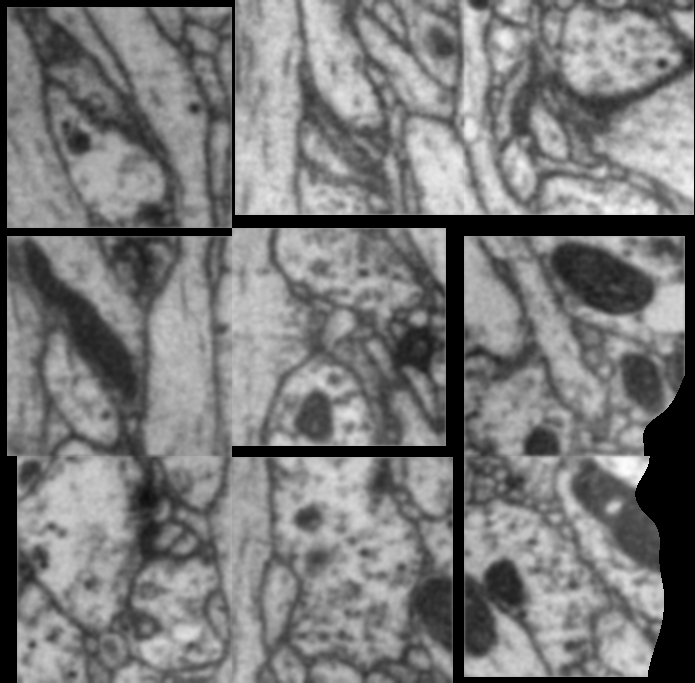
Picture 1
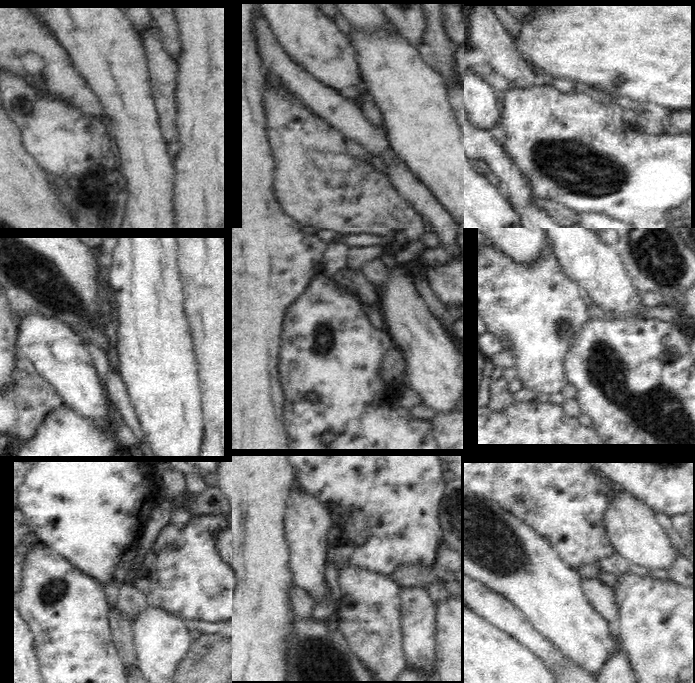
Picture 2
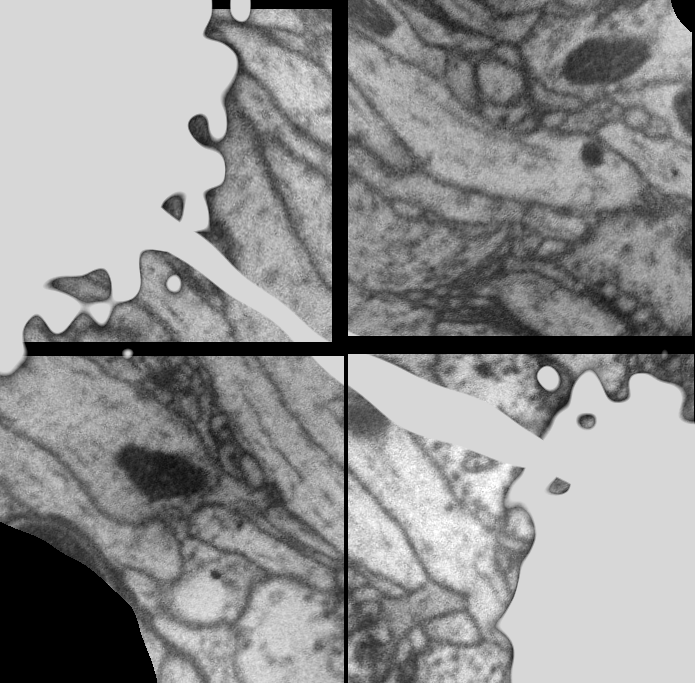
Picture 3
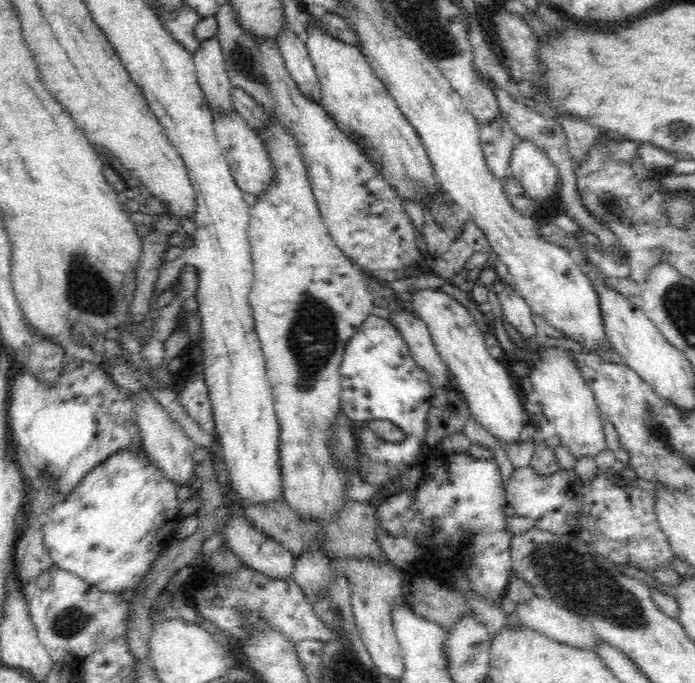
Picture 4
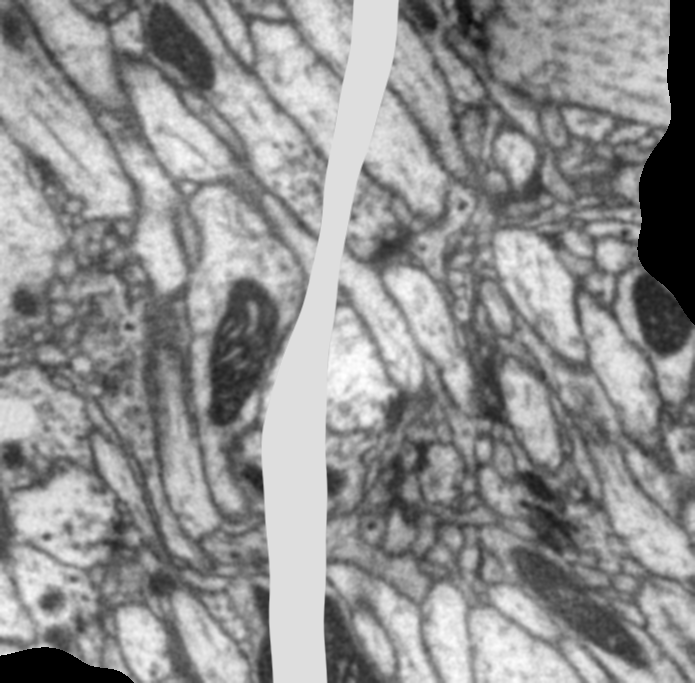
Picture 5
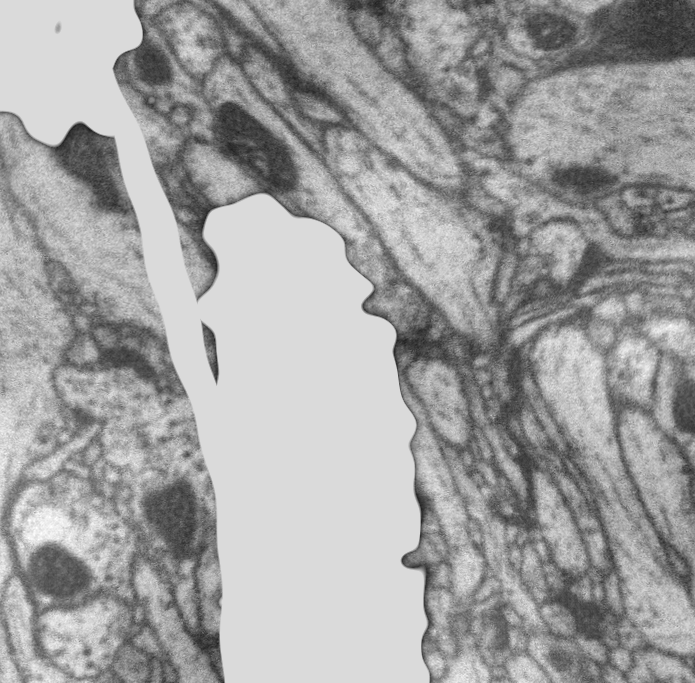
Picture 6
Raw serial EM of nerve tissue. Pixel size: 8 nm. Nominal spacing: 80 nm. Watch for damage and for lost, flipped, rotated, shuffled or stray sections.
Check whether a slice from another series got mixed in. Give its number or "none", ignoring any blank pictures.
none

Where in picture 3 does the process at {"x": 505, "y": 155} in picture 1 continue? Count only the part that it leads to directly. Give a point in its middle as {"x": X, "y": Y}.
{"x": 495, "y": 79}

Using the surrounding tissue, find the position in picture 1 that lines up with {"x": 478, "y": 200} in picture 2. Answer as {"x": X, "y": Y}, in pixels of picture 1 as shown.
{"x": 496, "y": 299}

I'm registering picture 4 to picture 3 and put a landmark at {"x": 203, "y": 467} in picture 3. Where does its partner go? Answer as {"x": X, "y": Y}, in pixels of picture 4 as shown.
{"x": 137, "y": 303}

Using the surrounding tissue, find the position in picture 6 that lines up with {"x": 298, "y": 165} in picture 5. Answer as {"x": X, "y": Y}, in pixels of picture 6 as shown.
{"x": 369, "y": 264}

